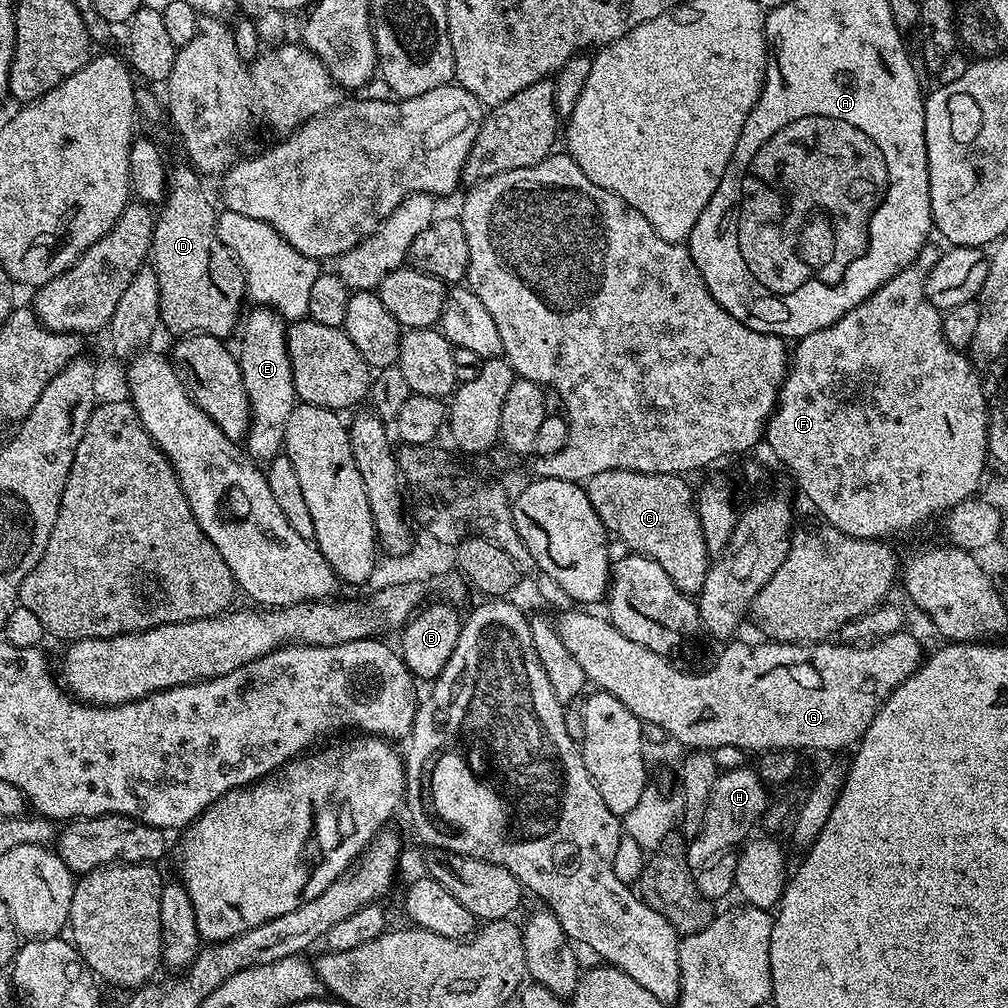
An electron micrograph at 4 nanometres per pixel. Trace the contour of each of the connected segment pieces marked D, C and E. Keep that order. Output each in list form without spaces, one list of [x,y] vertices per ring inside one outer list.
[[[187,162],[169,167],[168,193],[152,226],[150,266],[160,283],[160,322],[165,329],[177,332],[180,338],[193,334],[228,338],[237,331],[242,320],[240,307],[246,304],[244,271],[218,238],[218,208],[204,193],[200,180],[201,173]]]
[[[603,471],[588,480],[584,489],[605,531],[616,534],[631,553],[658,562],[678,589],[694,596],[705,581],[710,557],[695,508],[694,490],[685,480],[668,472]]]
[[[256,306],[251,310],[253,312],[249,316],[247,313],[243,321],[238,347],[242,382],[246,386],[252,410],[246,451],[253,460],[267,462],[281,455],[286,422],[290,422],[290,414],[296,409],[298,397],[288,353],[288,324],[272,308]]]

